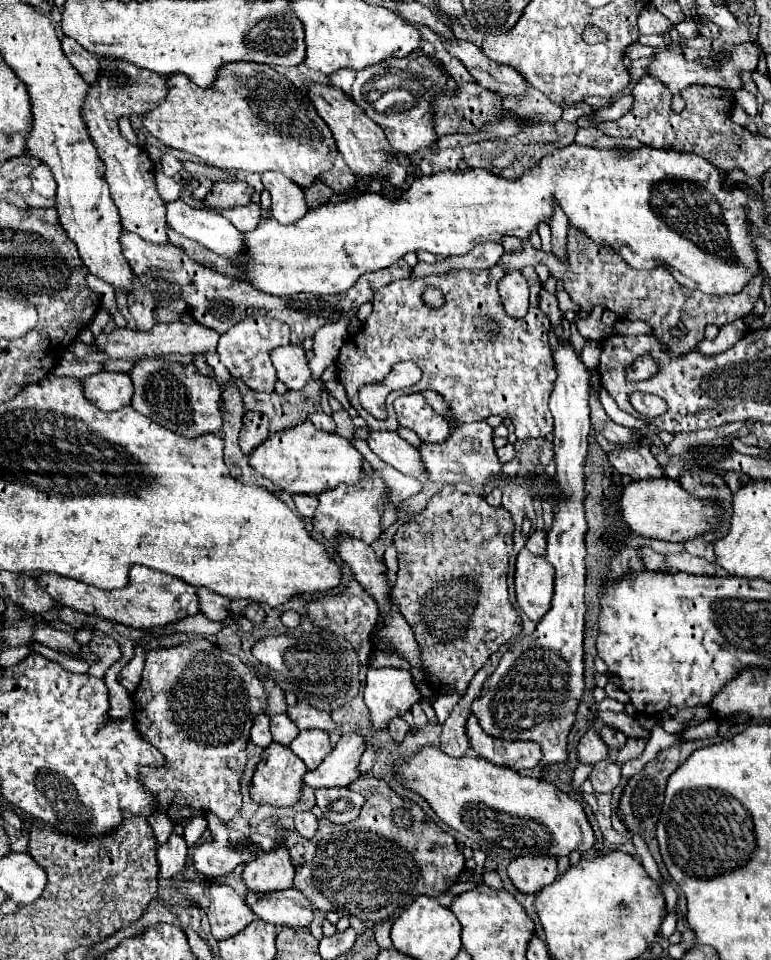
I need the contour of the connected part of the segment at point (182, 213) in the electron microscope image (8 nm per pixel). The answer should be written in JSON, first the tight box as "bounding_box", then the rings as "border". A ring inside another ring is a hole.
{"bounding_box":[166,198,242,260],"border":[[[182,198],[172,200],[166,206],[166,222],[172,230],[206,246],[222,258],[234,260],[240,256],[242,232],[238,232],[222,214],[192,208]]]}

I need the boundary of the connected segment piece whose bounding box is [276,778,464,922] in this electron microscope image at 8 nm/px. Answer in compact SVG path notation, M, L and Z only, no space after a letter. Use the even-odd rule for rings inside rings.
M360 778L350 784L352 790L364 794L366 804L358 820L340 826L320 820L314 838L302 838L296 830L284 830L276 824L282 846L290 852L296 870L294 886L322 912L338 912L340 916L358 918L362 922L380 922L400 908L400 896L438 896L464 870L464 856L454 838L442 832L422 808L410 800L396 796L386 782L378 778ZM402 808L410 814L410 826L396 826L394 810Z

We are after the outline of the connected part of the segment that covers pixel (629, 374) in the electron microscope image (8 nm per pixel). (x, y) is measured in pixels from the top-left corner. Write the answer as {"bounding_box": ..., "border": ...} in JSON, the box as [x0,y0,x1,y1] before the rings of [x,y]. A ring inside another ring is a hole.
{"bounding_box":[626,354,658,382],"border":[[[650,354],[646,356],[640,356],[636,362],[632,362],[628,368],[626,368],[626,378],[630,382],[640,382],[640,380],[648,380],[652,378],[654,374],[658,374],[658,360],[654,360]]]}

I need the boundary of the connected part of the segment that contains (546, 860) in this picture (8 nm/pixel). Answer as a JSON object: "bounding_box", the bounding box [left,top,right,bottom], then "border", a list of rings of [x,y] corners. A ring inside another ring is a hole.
{"bounding_box":[508,856,558,894],"border":[[[526,856],[516,858],[508,866],[512,884],[524,894],[536,894],[552,884],[558,876],[558,860],[552,856]]]}

